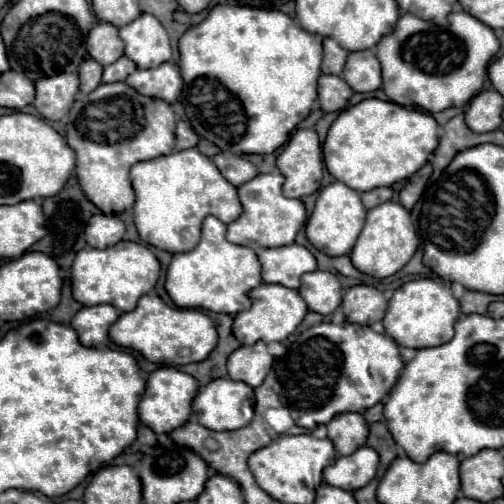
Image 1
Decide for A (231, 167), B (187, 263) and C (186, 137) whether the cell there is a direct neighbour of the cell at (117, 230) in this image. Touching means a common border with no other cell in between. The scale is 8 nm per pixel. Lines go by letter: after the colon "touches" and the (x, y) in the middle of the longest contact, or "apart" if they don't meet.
A: apart
B: apart
C: apart

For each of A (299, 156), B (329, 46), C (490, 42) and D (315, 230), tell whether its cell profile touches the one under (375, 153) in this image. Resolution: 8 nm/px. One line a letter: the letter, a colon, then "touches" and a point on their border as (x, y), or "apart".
A: touches (322, 156)
B: apart
C: touches (410, 107)
D: touches (347, 186)

